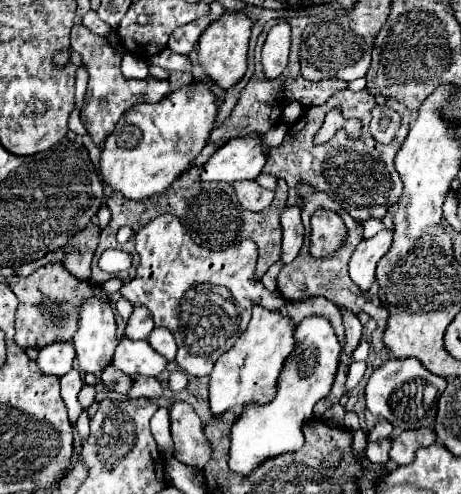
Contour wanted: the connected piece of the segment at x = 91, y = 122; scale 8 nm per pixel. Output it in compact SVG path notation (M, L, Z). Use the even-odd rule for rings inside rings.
M83 24L73 26L73 30L71 30L71 50L79 52L83 56L83 64L89 70L85 104L81 108L81 122L99 148L103 146L105 138L115 130L115 124L119 122L119 118L131 106L135 106L139 102L151 102L153 104L153 102L159 102L159 98L165 98L169 94L169 82L167 80L155 80L155 78L127 80L127 78L123 78L119 64L121 64L125 50L121 50L121 54L115 54L113 46L105 38L95 36Z

